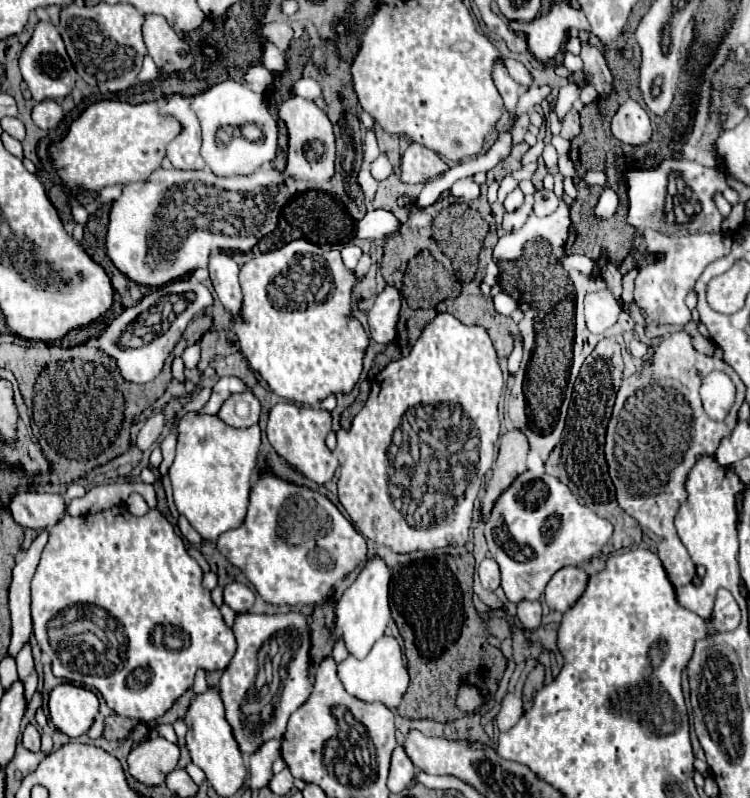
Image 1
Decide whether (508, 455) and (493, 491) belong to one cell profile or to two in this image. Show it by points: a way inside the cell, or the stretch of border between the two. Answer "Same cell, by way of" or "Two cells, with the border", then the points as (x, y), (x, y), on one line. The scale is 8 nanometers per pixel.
Same cell, by way of (501, 473)

